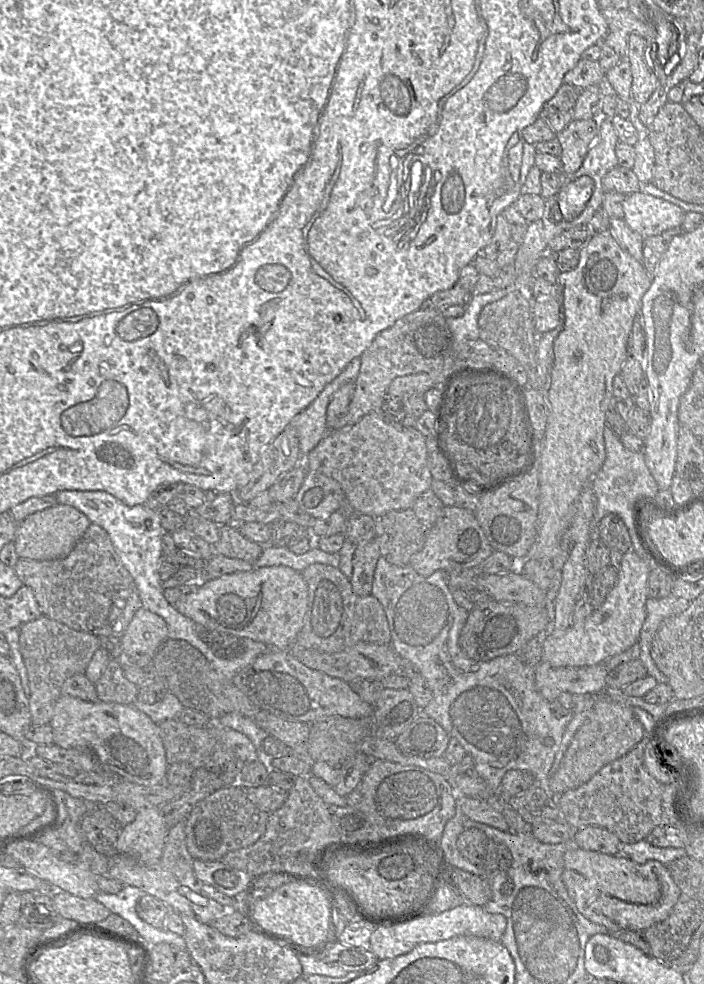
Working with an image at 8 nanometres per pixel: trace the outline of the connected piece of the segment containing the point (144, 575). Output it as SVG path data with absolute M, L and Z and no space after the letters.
M64 490L56 493L58 504L73 506L93 524L102 527L109 534L113 546L121 562L129 571L137 586L145 608L162 617L168 628L168 638L183 639L199 649L209 660L212 666L225 677L232 679L241 669L255 661L257 657L269 651L270 648L263 642L252 639L243 639L245 652L234 658L219 658L213 654L209 646L198 636L198 625L189 617L181 614L174 605L169 603L164 596L164 588L159 579L159 568L163 563L162 539L167 531L161 525L159 512L140 504L128 506L113 495L104 491L76 491Z

